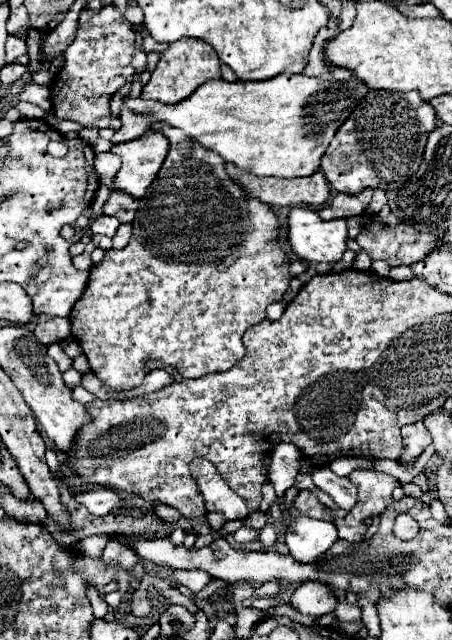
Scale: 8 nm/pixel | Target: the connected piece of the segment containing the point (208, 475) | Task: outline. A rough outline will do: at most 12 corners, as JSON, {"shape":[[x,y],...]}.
{"shape":[[193,460],[195,478],[207,510],[229,520],[249,515],[209,460]]}

